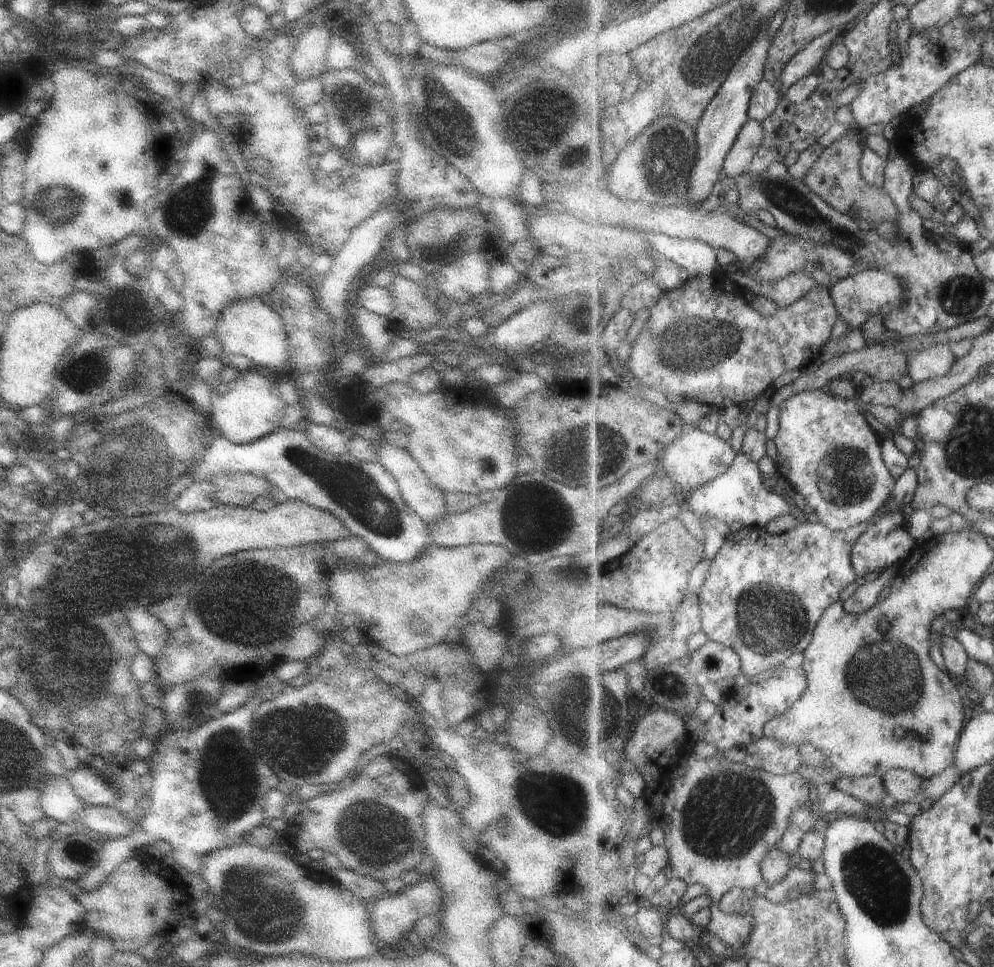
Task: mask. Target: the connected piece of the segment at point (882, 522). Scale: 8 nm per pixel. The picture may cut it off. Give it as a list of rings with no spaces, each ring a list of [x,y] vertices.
[[[897,509],[888,515],[880,514],[876,518],[872,518],[872,526],[865,533],[859,541],[856,542],[854,549],[854,567],[855,572],[862,582],[863,576],[874,572],[875,570],[882,570],[888,566],[900,566],[900,562],[904,562],[904,558],[914,550],[916,540],[910,536],[908,530],[904,530],[906,526],[900,526],[900,512]]]

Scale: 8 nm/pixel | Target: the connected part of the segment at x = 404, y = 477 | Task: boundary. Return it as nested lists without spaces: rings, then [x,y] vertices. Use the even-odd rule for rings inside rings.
[[[380,437],[381,446],[378,448],[378,462],[384,466],[385,470],[394,478],[404,503],[415,513],[428,527],[441,522],[448,514],[445,500],[445,493],[432,483],[432,480],[424,473],[416,460],[402,448],[388,444]]]

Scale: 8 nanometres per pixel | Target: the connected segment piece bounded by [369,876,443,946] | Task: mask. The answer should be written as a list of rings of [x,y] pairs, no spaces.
[[[427,876],[420,880],[415,886],[408,885],[398,895],[390,894],[380,898],[369,908],[369,916],[372,922],[372,929],[375,938],[380,942],[386,942],[388,946],[396,944],[396,940],[404,938],[408,932],[416,929],[416,922],[426,916],[440,916],[442,912],[443,898],[441,889],[435,876]]]

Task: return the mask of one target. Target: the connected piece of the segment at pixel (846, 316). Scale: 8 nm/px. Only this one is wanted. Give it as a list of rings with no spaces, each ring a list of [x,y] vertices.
[[[866,270],[866,272],[860,272],[858,276],[846,278],[844,282],[836,284],[831,290],[831,296],[834,296],[835,304],[839,308],[839,314],[842,317],[842,329],[859,328],[861,330],[861,327],[870,320],[872,314],[890,312],[898,302],[902,302],[904,286],[896,276],[892,276],[887,271]]]

